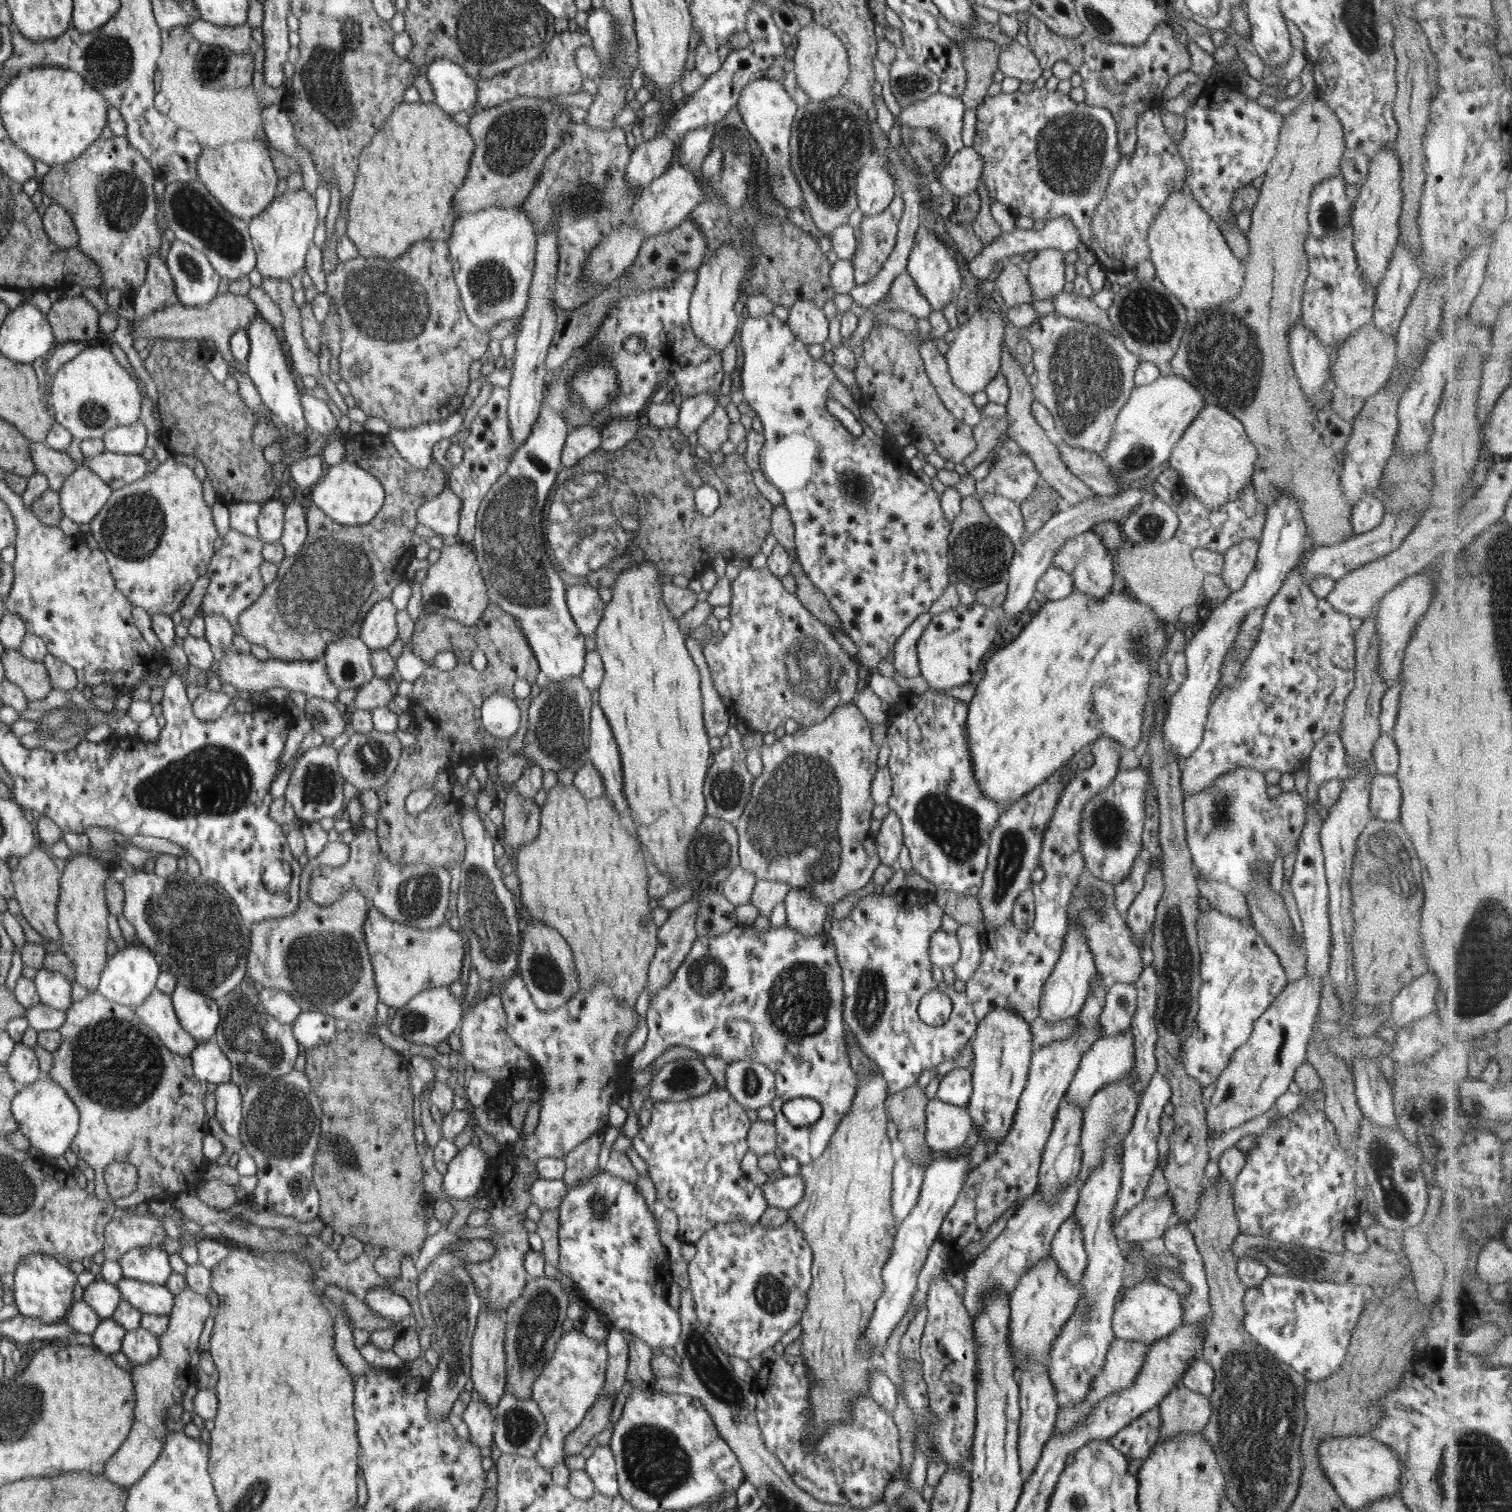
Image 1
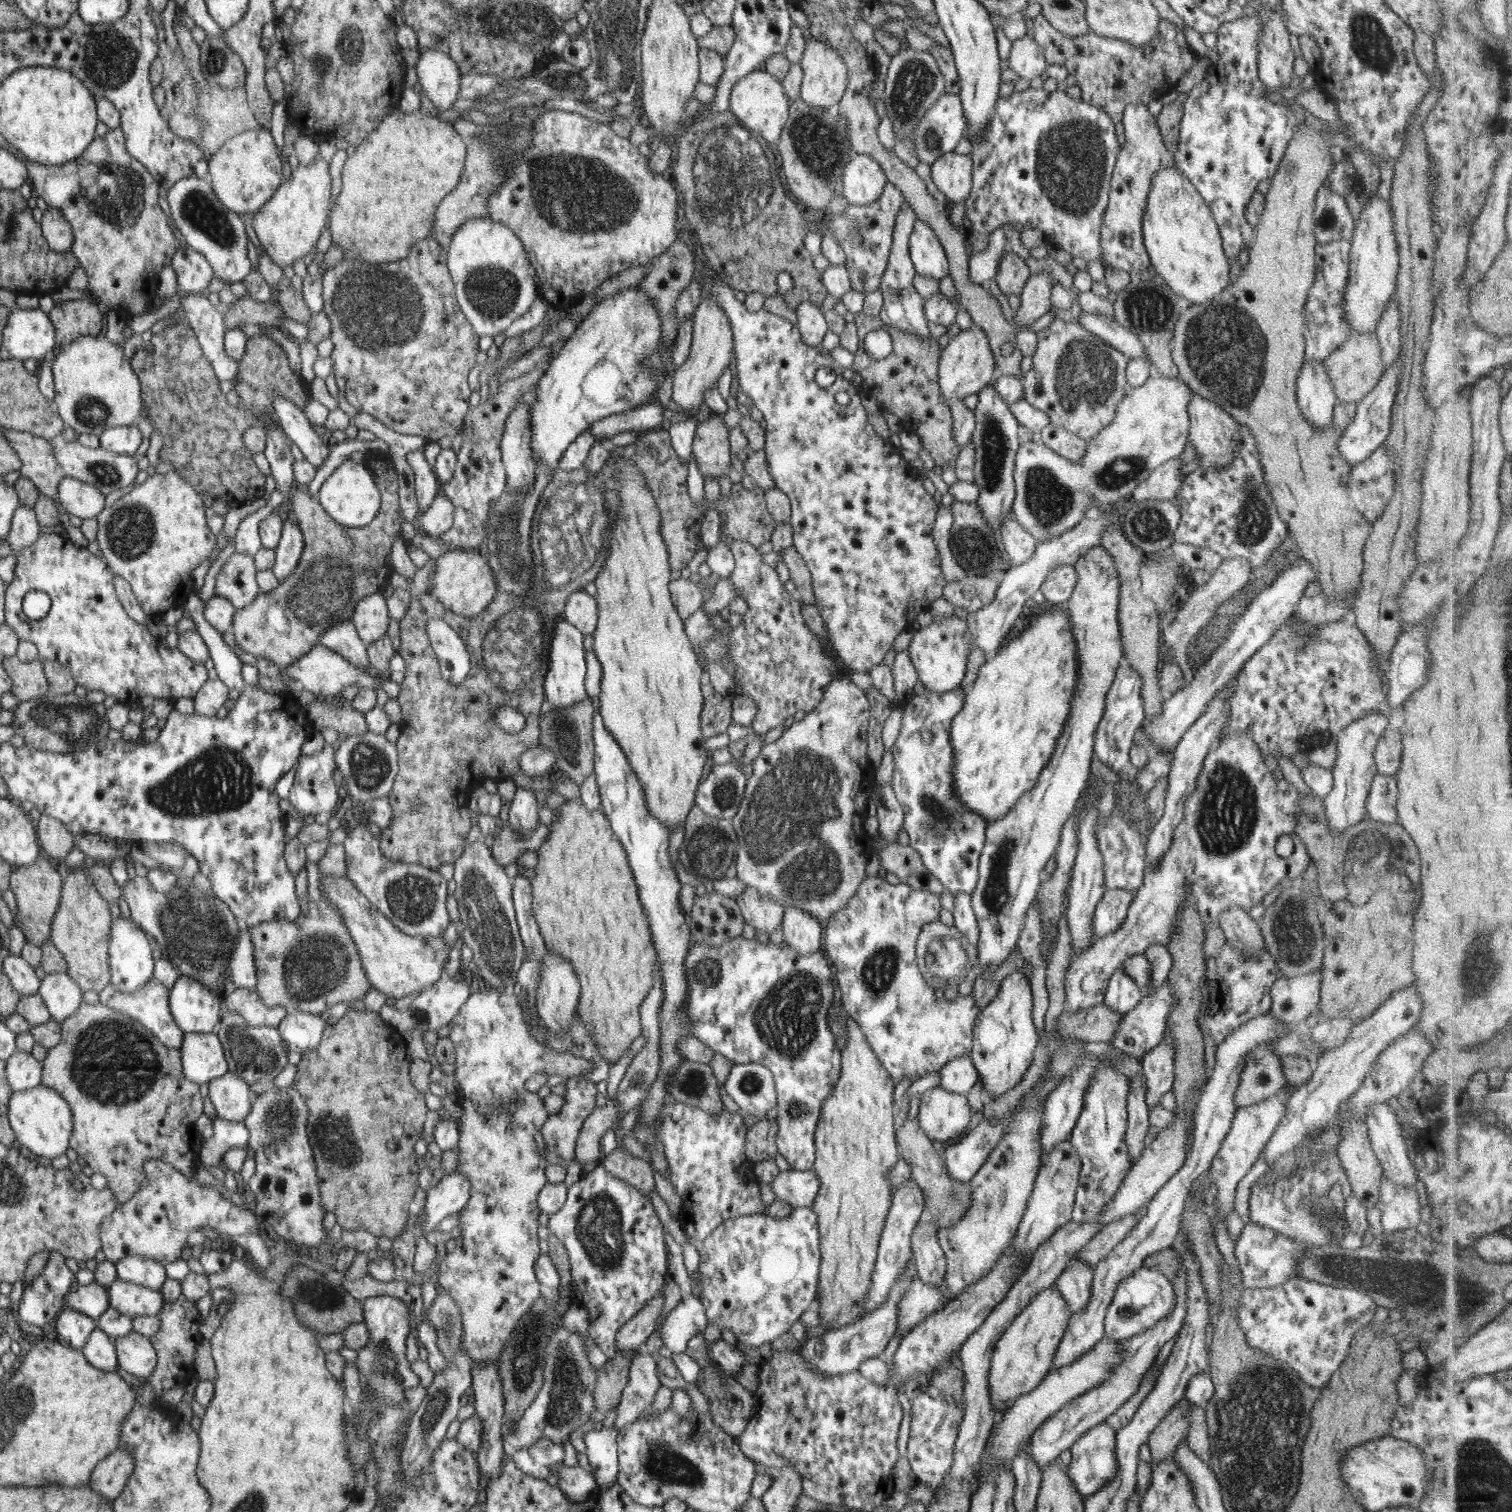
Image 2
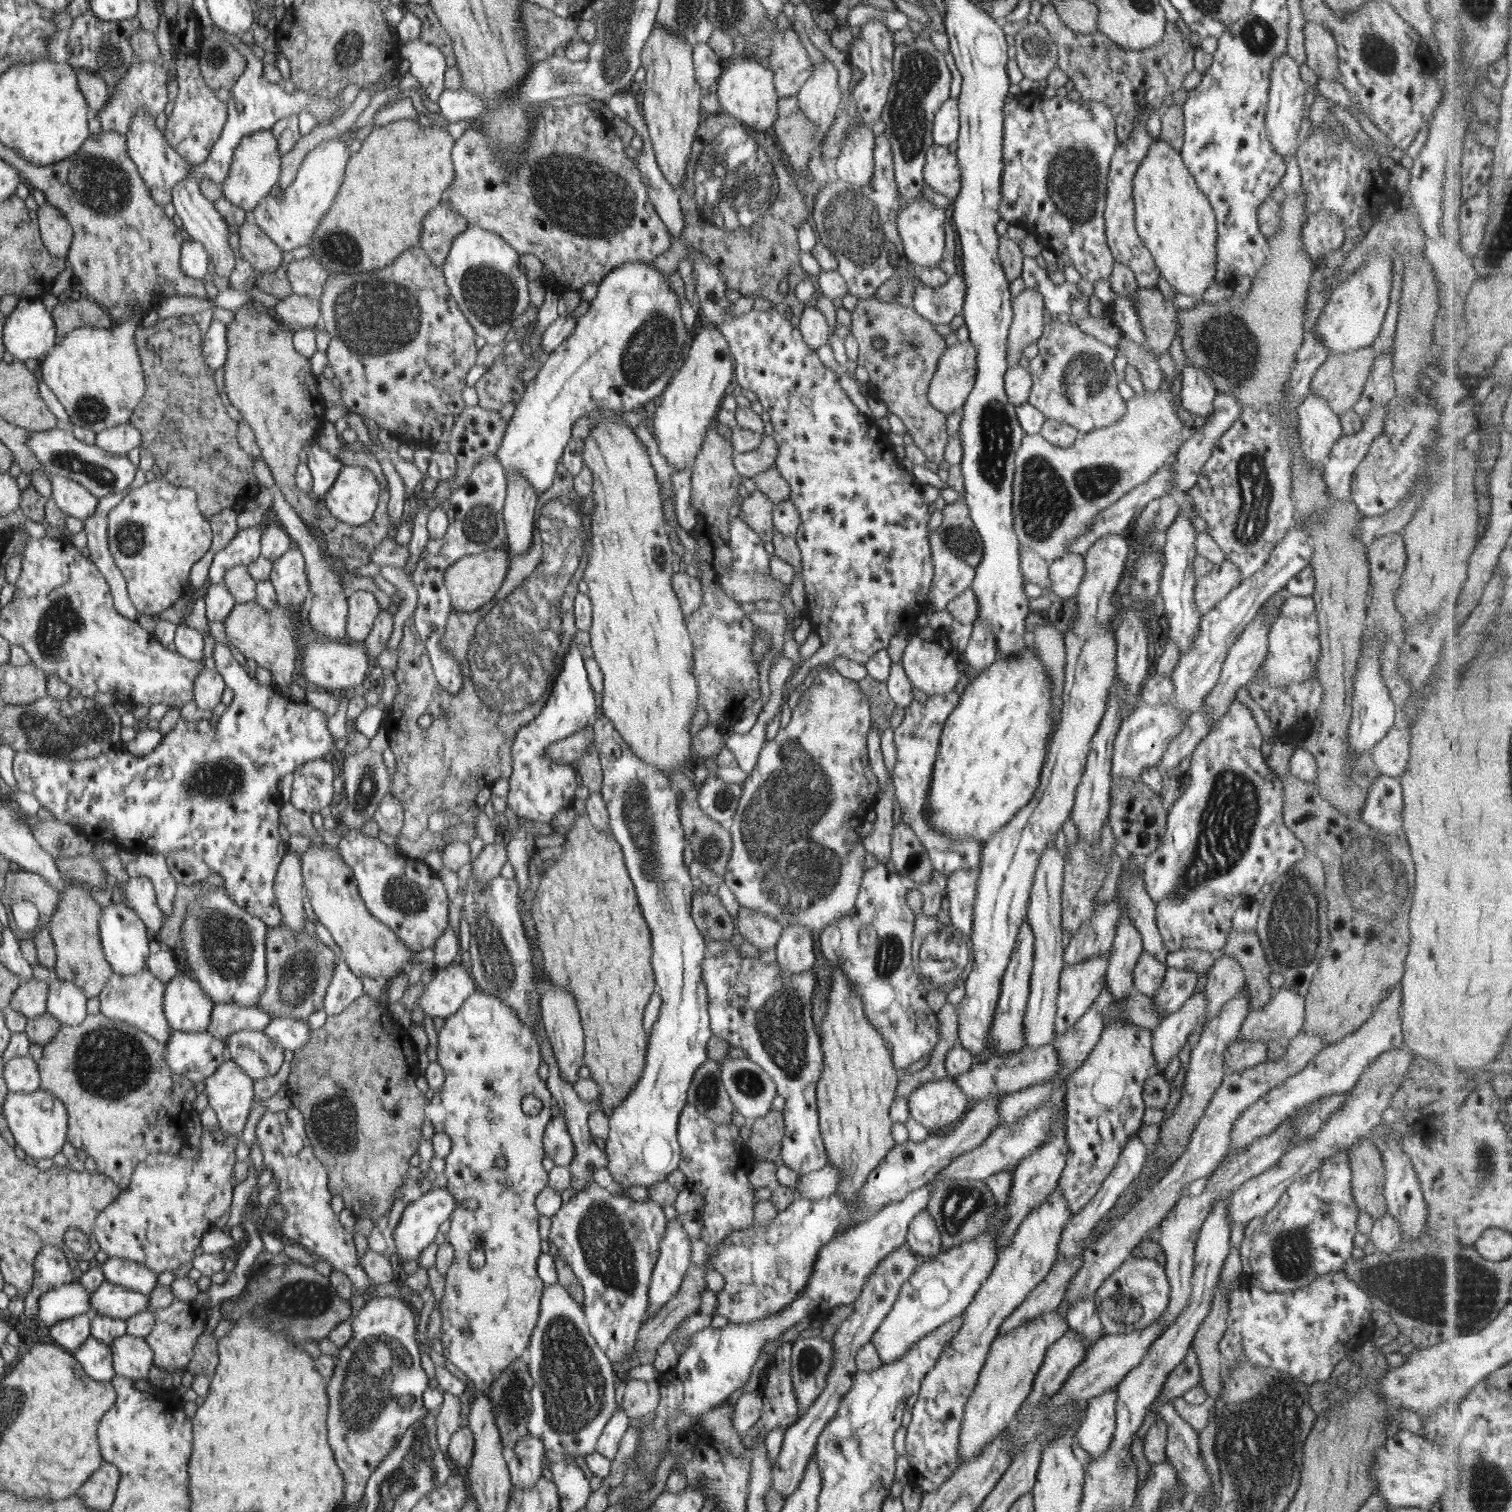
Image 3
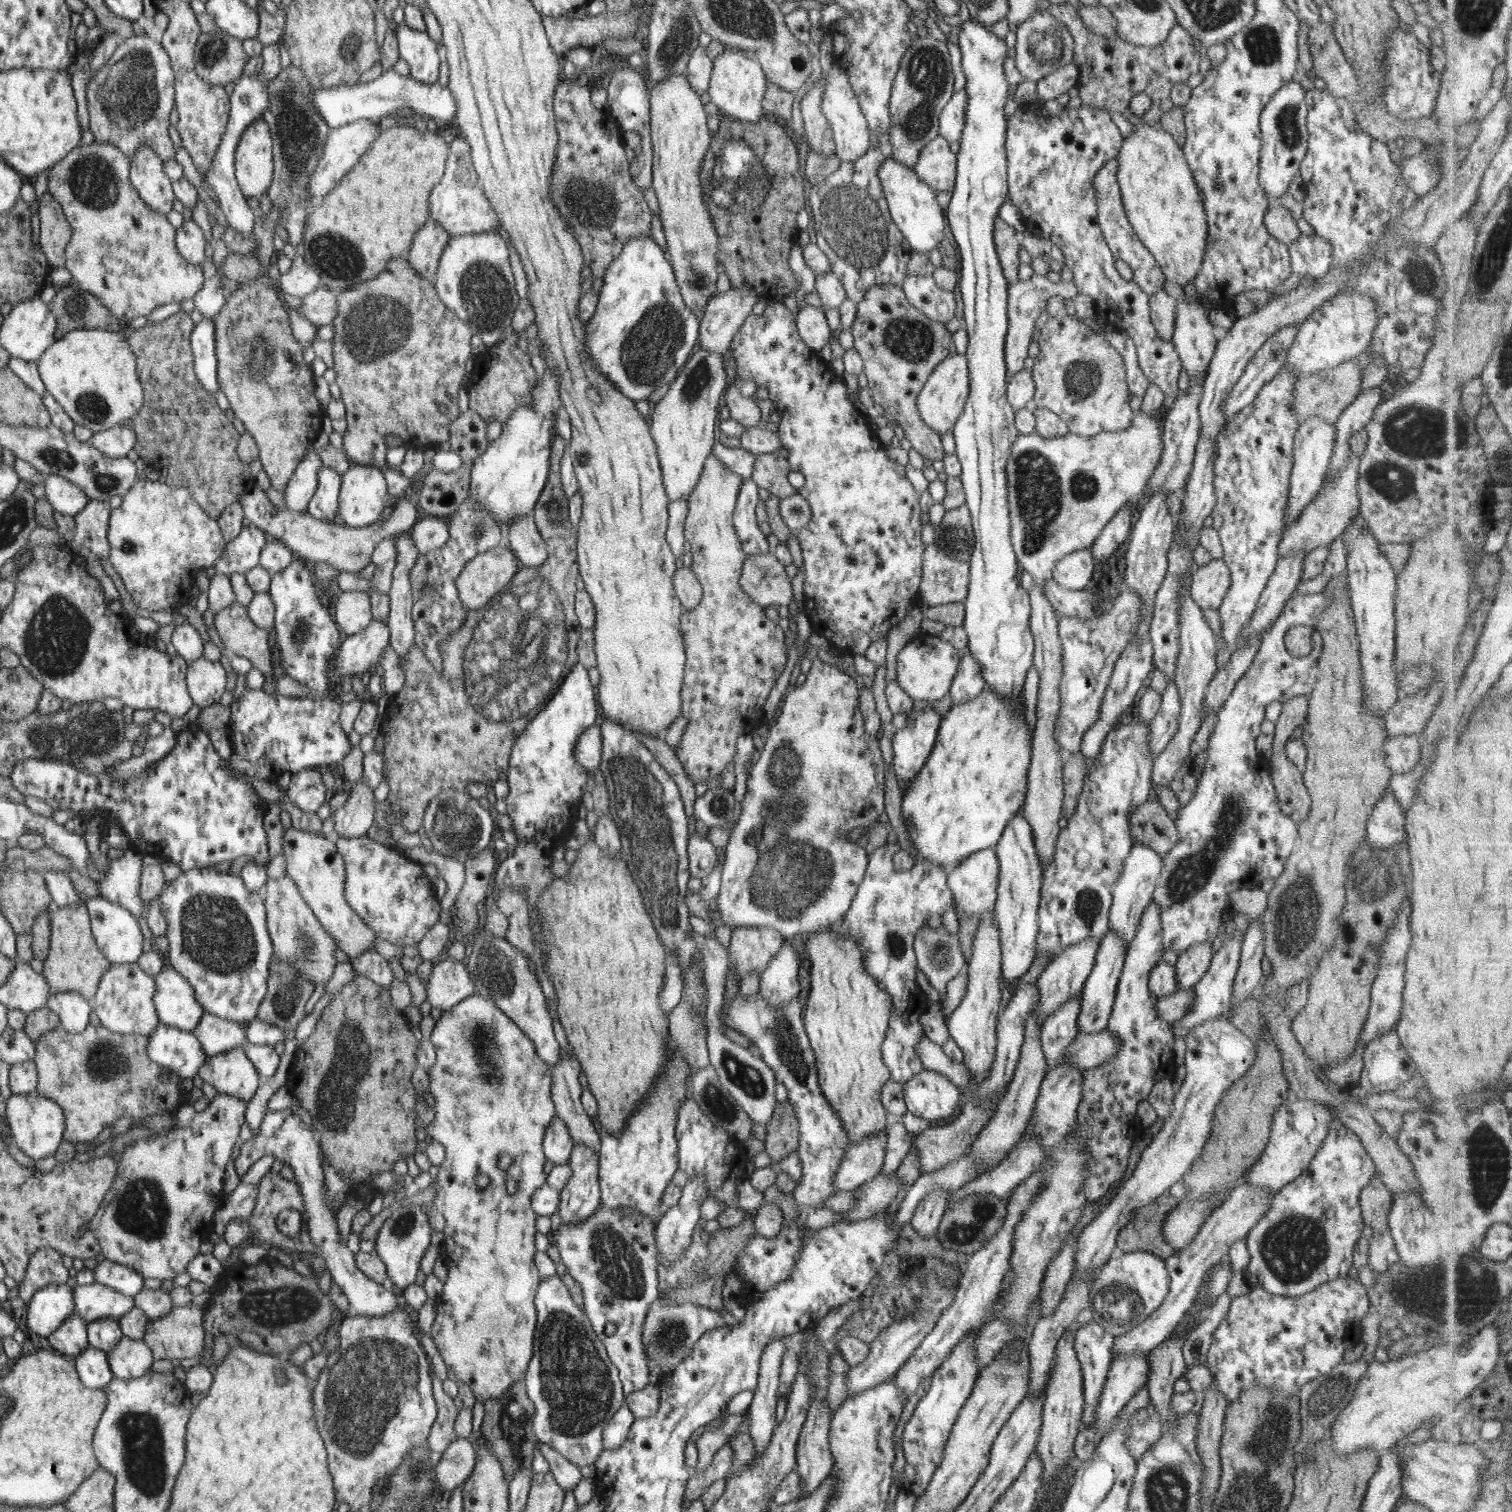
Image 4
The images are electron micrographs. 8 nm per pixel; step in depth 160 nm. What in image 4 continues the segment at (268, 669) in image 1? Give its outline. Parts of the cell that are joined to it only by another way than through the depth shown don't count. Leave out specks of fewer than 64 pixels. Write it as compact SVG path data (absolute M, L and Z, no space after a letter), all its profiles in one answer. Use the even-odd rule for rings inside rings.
M376 619L364 631L348 636L346 641L341 644L340 650L336 653L336 658L333 660L333 667L336 668L336 672L343 678L348 675L361 676L366 671L373 671L380 663L384 649L389 646L390 634L387 621Z

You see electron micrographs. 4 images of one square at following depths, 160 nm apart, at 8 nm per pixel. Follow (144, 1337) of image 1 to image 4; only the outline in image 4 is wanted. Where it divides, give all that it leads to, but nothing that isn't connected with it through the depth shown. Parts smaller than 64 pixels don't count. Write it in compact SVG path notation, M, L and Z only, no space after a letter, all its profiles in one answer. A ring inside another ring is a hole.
M126 1336L107 1353L112 1375L118 1379L136 1379L151 1370L154 1354L142 1339L130 1339Z

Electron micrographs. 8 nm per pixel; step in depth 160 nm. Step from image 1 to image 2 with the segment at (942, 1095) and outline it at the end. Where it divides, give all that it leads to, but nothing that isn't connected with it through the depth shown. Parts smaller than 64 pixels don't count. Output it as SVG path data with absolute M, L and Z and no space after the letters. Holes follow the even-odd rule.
M970 1055L950 1060L939 1070L939 1074L940 1086L944 1090L964 1096L967 1096L972 1086L976 1084L979 1076Z

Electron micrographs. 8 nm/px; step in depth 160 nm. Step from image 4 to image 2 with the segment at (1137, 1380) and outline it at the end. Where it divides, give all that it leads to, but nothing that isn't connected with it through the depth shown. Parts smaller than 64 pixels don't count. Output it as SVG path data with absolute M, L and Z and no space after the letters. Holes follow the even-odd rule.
M1104 1421L1086 1431L1071 1447L1072 1458L1066 1467L1067 1473L1083 1502L1107 1482L1114 1480L1119 1471L1116 1459L1116 1433L1114 1428Z

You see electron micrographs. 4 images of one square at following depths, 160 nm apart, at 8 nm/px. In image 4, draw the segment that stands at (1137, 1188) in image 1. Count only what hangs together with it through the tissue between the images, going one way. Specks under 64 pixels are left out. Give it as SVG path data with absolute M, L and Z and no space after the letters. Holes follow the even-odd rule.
M1234 931L1231 939L1224 941L1222 947L1213 955L1210 967L1200 978L1200 981L1192 988L1195 990L1196 998L1193 1000L1191 1011L1184 1018L1177 1022L1171 1023L1173 1026L1173 1037L1185 1036L1196 1026L1212 1020L1212 1018L1224 1015L1231 1006L1233 1000L1234 979L1236 979L1236 971L1241 957L1241 946L1243 943L1243 932Z

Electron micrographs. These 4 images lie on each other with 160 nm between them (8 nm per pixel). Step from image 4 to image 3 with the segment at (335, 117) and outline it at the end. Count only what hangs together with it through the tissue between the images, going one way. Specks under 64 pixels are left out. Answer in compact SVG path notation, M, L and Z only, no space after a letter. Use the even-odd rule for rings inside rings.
M222 33L222 38L228 41L234 48L240 48L240 52L244 52L244 56L248 56L248 72L244 70L239 76L236 84L230 89L231 97L228 104L228 122L224 127L223 134L219 136L218 142L212 147L211 158L205 163L194 165L191 168L191 176L195 177L199 182L201 179L208 178L213 180L218 186L222 186L227 177L230 163L232 163L232 154L243 136L252 134L256 131L271 129L280 119L289 115L300 112L309 112L318 124L327 124L327 119L335 116L340 110L342 104L342 96L336 98L318 98L316 94L310 92L302 92L302 90L294 90L292 94L284 91L281 82L272 83L263 75L263 62L256 57L251 47L241 41L239 34ZM464 88L444 90L437 103L439 106L437 116L448 122L458 122L468 118L476 120L486 111L478 94Z

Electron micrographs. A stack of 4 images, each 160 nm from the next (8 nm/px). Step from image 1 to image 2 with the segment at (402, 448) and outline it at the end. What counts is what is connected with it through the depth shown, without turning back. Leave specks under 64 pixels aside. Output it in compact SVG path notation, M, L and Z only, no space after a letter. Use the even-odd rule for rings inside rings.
M424 447L411 451L406 455L406 460L415 474L416 498L418 499L418 512L424 513L432 505L437 496L436 487L437 478L433 472L432 466L424 457Z

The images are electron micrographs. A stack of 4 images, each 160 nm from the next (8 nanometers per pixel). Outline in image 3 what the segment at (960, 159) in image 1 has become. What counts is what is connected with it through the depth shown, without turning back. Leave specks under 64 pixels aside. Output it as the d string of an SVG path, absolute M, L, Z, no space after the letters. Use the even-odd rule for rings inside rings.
M933 143L925 154L923 180L930 186L931 193L940 192L952 202L961 189L960 163L956 154L947 146Z

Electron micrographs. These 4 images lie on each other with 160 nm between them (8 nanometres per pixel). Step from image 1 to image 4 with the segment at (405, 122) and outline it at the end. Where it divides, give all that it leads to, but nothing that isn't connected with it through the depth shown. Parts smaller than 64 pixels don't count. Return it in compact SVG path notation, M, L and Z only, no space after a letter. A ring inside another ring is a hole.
M402 124L380 133L359 163L307 216L301 254L319 273L321 287L338 295L353 283L376 278L392 259L406 257L415 235L429 219L428 194L442 182L446 156L448 143L440 135L414 134Z

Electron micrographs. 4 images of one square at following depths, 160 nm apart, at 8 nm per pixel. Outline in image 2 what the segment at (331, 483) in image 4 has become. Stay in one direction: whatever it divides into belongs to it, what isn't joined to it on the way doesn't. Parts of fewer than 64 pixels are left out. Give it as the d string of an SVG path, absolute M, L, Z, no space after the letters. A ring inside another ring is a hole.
M276 397L273 418L278 420L279 426L291 443L300 448L304 458L316 467L328 458L328 445L324 444L320 436L314 431L311 422L307 419L303 411L300 411L292 401L284 397Z

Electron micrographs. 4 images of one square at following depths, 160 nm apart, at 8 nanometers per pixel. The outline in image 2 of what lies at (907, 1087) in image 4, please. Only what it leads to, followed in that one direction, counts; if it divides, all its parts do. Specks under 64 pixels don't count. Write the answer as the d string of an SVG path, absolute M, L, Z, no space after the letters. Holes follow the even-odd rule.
M938 1084L921 1093L917 1118L919 1126L926 1133L926 1136L938 1147L946 1147L947 1142L966 1132L972 1118L972 1112L970 1105L968 1105L967 1096L944 1090Z

